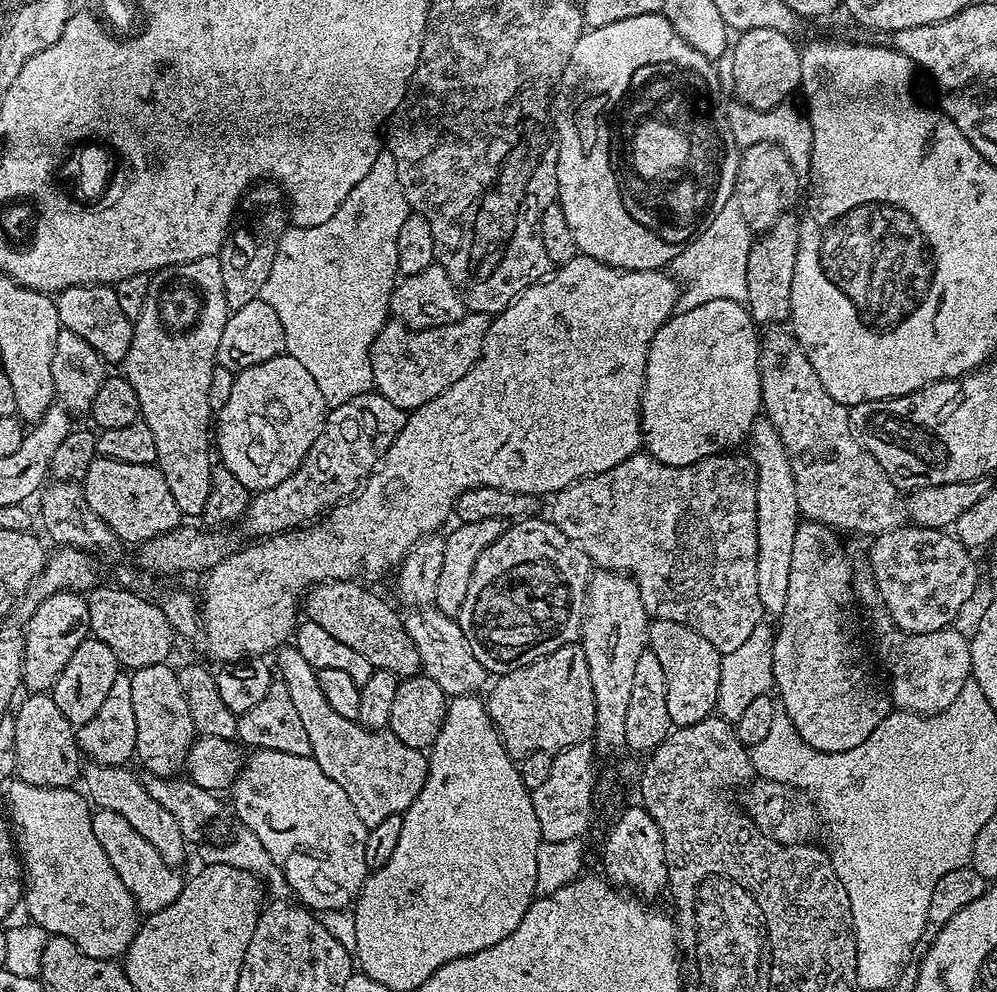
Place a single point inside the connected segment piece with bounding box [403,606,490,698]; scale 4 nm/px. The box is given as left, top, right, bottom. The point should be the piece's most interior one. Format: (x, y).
(445, 655)

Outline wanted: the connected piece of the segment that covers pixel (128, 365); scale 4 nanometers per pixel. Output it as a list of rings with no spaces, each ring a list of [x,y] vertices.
[[[219,255],[161,268],[151,273],[146,306],[142,306],[142,314],[133,323],[128,358],[122,365],[122,375],[134,386],[141,417],[154,434],[154,446],[158,446],[155,467],[160,469],[162,478],[168,480],[170,494],[174,494],[174,502],[178,502],[178,510],[184,518],[203,517],[206,498],[210,498],[210,474],[214,463],[213,453],[212,456],[208,453],[210,421],[214,416],[208,397],[210,374],[218,366],[216,351],[229,315]]]

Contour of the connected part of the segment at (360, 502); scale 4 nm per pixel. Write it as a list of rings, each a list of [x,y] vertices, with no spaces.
[[[578,254],[570,262],[559,265],[547,278],[538,284],[532,284],[520,293],[510,306],[506,306],[491,317],[488,333],[480,347],[480,357],[474,362],[471,370],[462,374],[462,378],[458,378],[454,386],[442,390],[438,398],[430,398],[430,402],[408,412],[398,438],[394,438],[390,450],[380,461],[376,471],[364,481],[355,495],[327,513],[328,524],[316,522],[299,530],[249,543],[252,544],[249,548],[241,547],[236,550],[241,552],[233,551],[218,566],[211,568],[206,576],[208,581],[204,584],[204,604],[202,600],[202,636],[205,641],[208,639],[209,654],[214,659],[220,660],[216,662],[240,662],[245,658],[260,658],[268,654],[264,652],[275,653],[281,646],[287,645],[290,637],[295,633],[298,623],[296,612],[298,616],[302,608],[302,597],[307,589],[316,584],[323,584],[326,580],[351,580],[359,577],[358,574],[363,568],[368,576],[376,576],[387,568],[395,569],[410,550],[410,546],[414,546],[414,542],[418,542],[421,536],[430,536],[441,531],[440,527],[447,522],[448,516],[450,520],[453,515],[456,500],[466,490],[494,486],[498,490],[514,490],[544,498],[549,494],[560,492],[576,480],[602,474],[618,466],[618,462],[626,462],[626,458],[635,456],[642,448],[640,399],[646,378],[646,358],[650,350],[650,342],[669,316],[673,315],[680,294],[681,285],[667,271],[625,272],[583,254]]]

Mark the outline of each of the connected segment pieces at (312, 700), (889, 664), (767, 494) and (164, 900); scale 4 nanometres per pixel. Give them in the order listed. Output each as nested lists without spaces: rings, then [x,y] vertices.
[[[284,646],[275,653],[274,668],[279,679],[284,681],[286,690],[290,690],[290,698],[294,701],[294,707],[298,710],[298,718],[302,718],[302,727],[306,730],[306,735],[310,737],[310,750],[312,759],[322,766],[322,774],[326,778],[334,778],[342,790],[346,790],[346,798],[350,798],[350,806],[354,806],[358,818],[367,828],[378,826],[382,818],[390,818],[390,814],[402,814],[418,798],[422,786],[428,777],[428,758],[419,748],[406,746],[406,742],[399,740],[390,730],[373,730],[364,728],[362,725],[350,718],[342,718],[330,707],[330,702],[322,695],[322,690],[318,686],[316,677],[317,669],[311,668],[298,654],[295,646]]]
[[[864,578],[864,581],[859,581],[858,584],[858,596],[864,599],[864,604],[868,608],[876,608],[872,612],[872,632],[876,635],[876,652],[880,655],[880,660],[884,663],[884,668],[888,671],[888,680],[892,683],[892,688],[890,687],[890,699],[897,709],[906,712],[919,712],[921,714],[935,714],[946,710],[946,706],[950,706],[950,702],[954,702],[954,698],[958,698],[958,694],[962,690],[962,686],[970,679],[972,675],[972,646],[967,635],[963,636],[960,632],[955,632],[955,627],[949,626],[943,628],[940,632],[927,632],[926,634],[910,634],[909,632],[904,632],[900,627],[893,622],[890,618],[890,614],[881,606],[880,596],[876,592],[876,586],[872,583],[871,579]]]
[[[757,418],[746,441],[746,455],[756,467],[756,501],[758,502],[758,602],[762,602],[765,613],[769,617],[779,618],[786,606],[786,590],[790,590],[790,558],[794,555],[794,534],[802,523],[800,507],[798,506],[798,490],[794,490],[794,474],[790,470],[790,458],[786,454],[786,446],[782,446],[782,438],[778,438],[778,430],[766,418]]]
[[[103,810],[93,811],[92,825],[94,838],[98,838],[98,846],[106,850],[106,858],[110,858],[110,866],[114,866],[126,890],[130,890],[130,894],[136,900],[137,909],[141,913],[162,910],[170,906],[174,898],[178,898],[178,894],[184,889],[185,877],[180,877],[176,873],[179,871],[164,861],[162,854],[158,854],[158,850],[154,850],[154,846],[150,846],[150,842],[146,842],[146,838],[142,838],[142,834],[138,834],[138,830],[134,830],[134,826],[130,826],[130,822],[122,818],[122,814]]]

